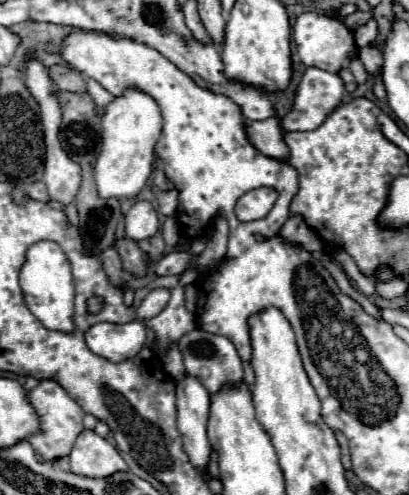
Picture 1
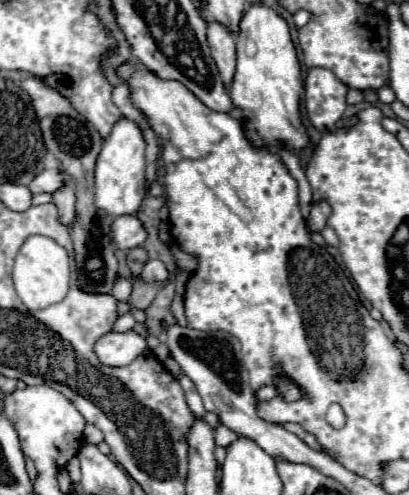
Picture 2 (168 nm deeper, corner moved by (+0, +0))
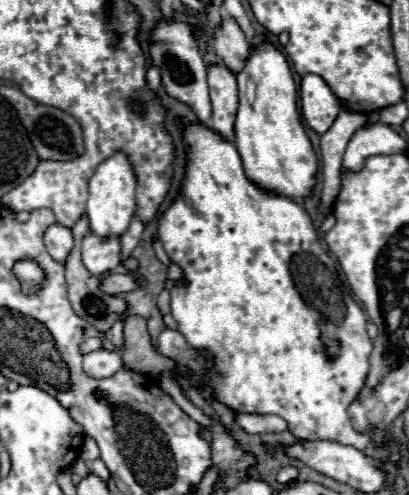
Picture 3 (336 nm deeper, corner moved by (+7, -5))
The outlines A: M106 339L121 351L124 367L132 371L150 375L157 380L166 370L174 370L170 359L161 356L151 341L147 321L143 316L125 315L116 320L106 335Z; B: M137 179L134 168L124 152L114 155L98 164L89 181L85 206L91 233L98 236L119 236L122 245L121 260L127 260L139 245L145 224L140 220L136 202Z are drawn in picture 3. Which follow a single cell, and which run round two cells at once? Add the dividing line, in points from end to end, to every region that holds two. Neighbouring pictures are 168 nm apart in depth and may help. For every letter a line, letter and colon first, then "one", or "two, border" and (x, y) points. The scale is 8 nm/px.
A: two, border (123, 319), (123, 346), (121, 351)
B: two, border (135, 211), (126, 230), (119, 237)

